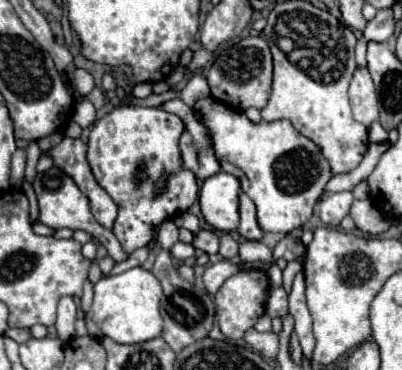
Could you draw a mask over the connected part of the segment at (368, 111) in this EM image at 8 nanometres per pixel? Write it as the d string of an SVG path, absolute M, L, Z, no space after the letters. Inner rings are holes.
M357 69L355 71L355 77L353 77L351 87L349 87L349 97L351 97L353 117L359 123L369 127L373 121L379 119L375 85L373 85L373 79L369 77L367 69Z

